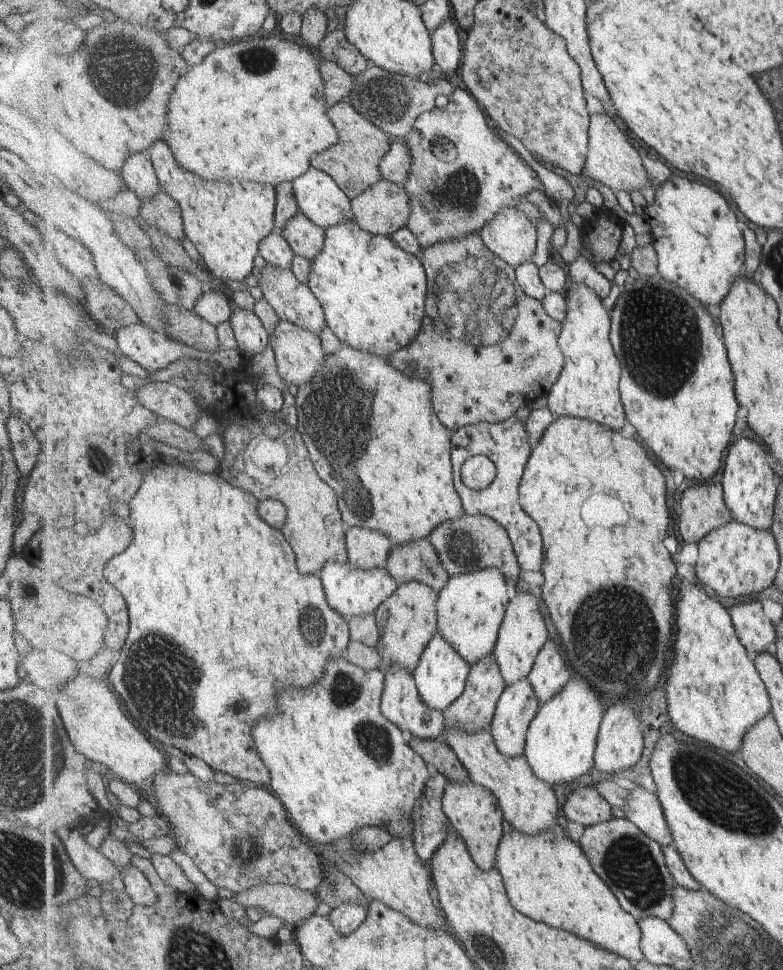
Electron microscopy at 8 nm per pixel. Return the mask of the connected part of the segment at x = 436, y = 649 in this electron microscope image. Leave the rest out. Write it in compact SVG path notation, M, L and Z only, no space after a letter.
M435 634L435 638L429 644L414 672L415 680L418 682L419 694L423 702L433 708L445 712L463 696L466 690L468 678L470 677L470 664L447 642L441 634Z

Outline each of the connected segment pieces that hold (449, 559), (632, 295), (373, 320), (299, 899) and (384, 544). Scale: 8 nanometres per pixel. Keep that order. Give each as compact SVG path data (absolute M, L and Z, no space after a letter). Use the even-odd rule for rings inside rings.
M465 514L463 518L457 518L455 522L443 522L439 528L433 530L429 540L438 551L442 564L446 567L450 577L475 572L477 569L499 568L505 574L511 588L517 586L519 574L522 571L518 555L515 553L514 544L507 530L493 518Z
M660 273L652 277L639 276L637 279L628 278L610 314L612 316L611 342L622 363L620 393L623 404L627 406L629 420L637 428L637 432L643 438L643 442L647 444L647 448L651 448L653 454L663 464L667 464L673 470L683 470L688 480L698 480L699 483L707 482L709 478L717 474L717 470L721 468L721 456L728 452L732 442L735 440L733 430L735 430L737 412L739 412L740 407L735 392L735 376L730 364L726 342L722 332L719 330L719 326L717 326L717 322L715 322L715 318L713 318L713 314L709 312L707 305L703 304L698 298L695 298L687 288L679 286L677 282L671 282L671 280L661 277Z
M350 218L342 221L337 226L326 230L326 242L319 254L319 258L315 258L313 263L313 269L310 276L310 282L308 286L314 291L315 296L319 302L322 303L323 309L326 311L326 318L329 328L337 334L337 337L343 342L357 348L357 350L363 350L363 352L369 352L369 354L377 354L377 356L391 356L393 353L402 350L404 347L410 346L411 342L414 342L419 332L422 330L422 325L426 318L426 301L428 296L429 280L426 274L425 267L421 262L421 257L413 254L408 254L403 248L399 248L391 237L379 236L369 234L365 230L361 230L357 223Z
M287 884L253 885L251 890L241 896L243 906L257 906L281 920L284 926L293 929L314 915L320 903L317 893L303 891Z
M351 527L347 532L350 564L361 570L386 568L394 544L383 532Z

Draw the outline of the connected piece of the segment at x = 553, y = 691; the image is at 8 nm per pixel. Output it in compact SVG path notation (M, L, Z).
M551 640L539 654L534 670L529 674L528 679L535 690L537 700L542 705L559 695L573 675L570 664L561 652L561 646L555 640Z

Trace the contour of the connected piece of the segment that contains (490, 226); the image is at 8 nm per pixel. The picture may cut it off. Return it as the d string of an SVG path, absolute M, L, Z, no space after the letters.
M515 206L503 208L480 232L491 253L519 268L523 262L533 262L537 250L537 228Z

